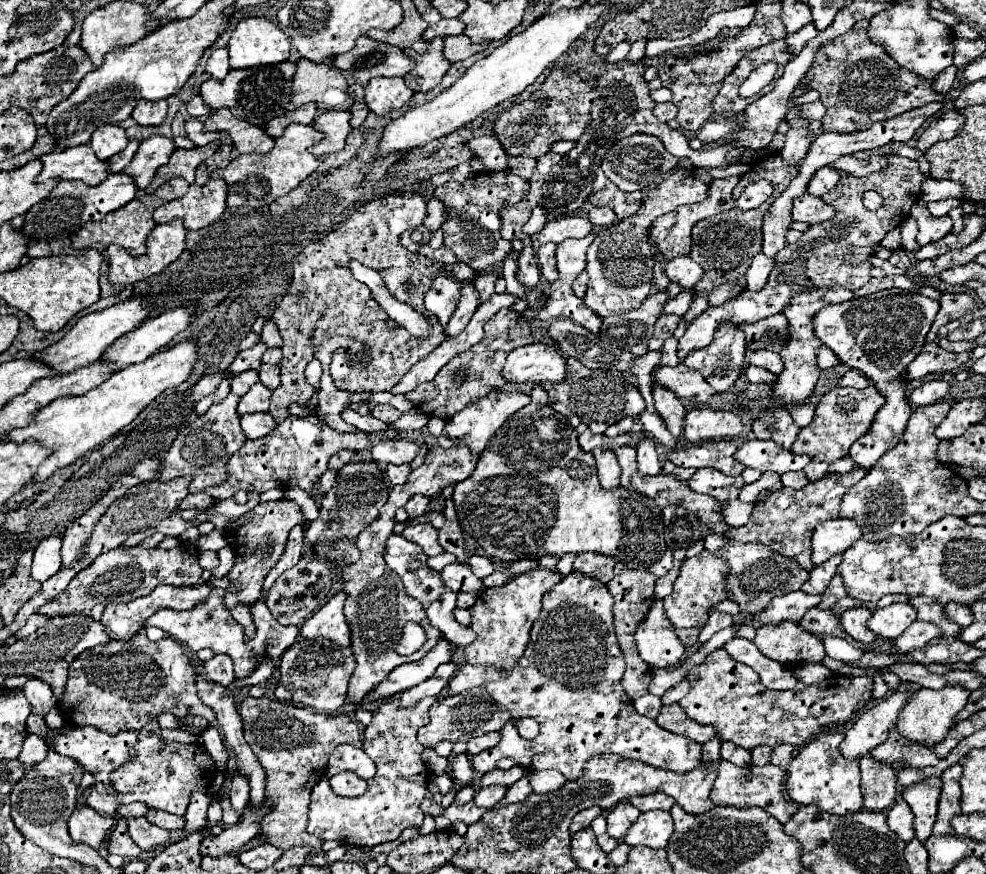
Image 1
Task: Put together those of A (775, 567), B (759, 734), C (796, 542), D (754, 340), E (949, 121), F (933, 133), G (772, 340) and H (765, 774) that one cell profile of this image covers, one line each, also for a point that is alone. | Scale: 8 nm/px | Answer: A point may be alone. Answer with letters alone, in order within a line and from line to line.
A
B
C
D G
E F
H

